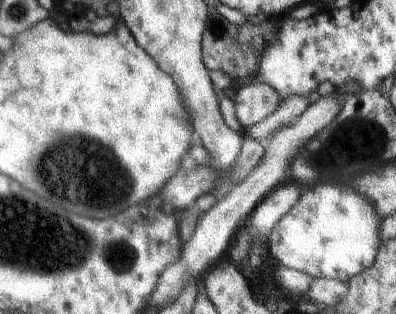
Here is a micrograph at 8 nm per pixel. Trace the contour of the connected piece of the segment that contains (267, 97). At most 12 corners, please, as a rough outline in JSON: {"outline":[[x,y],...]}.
{"outline":[[244,83],[235,95],[243,130],[274,113],[282,98],[266,84]]}

